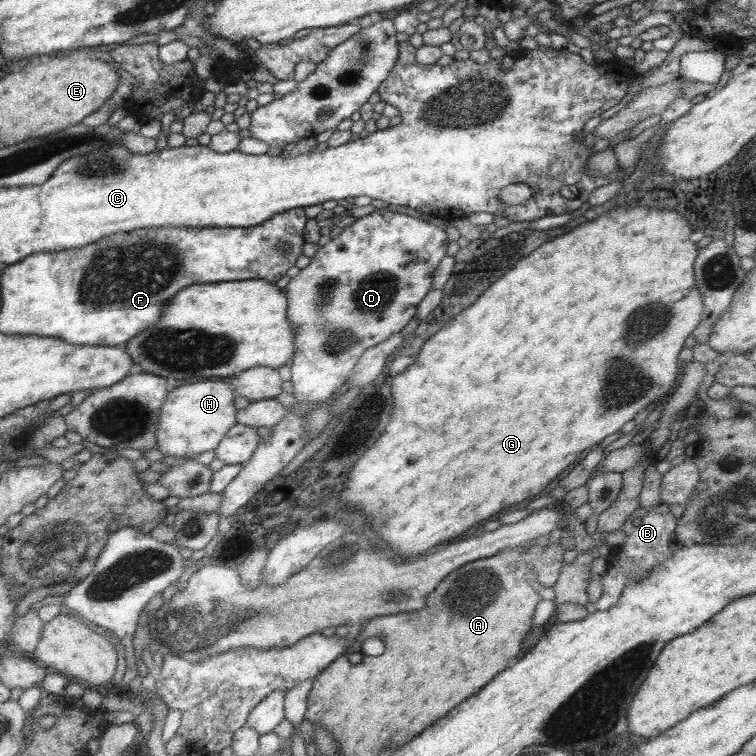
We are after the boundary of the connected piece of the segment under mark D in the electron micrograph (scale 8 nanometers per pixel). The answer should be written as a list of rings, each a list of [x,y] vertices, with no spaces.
[[[381,208],[381,210],[375,210],[372,214],[367,214],[367,216],[356,218],[351,224],[344,226],[339,235],[331,238],[327,244],[317,249],[313,257],[310,258],[309,264],[302,268],[293,278],[290,278],[285,289],[283,289],[287,299],[287,321],[293,325],[292,345],[294,353],[290,363],[290,382],[293,387],[293,391],[290,394],[295,399],[293,405],[325,401],[334,392],[341,391],[360,354],[367,348],[387,340],[387,337],[403,329],[409,320],[415,316],[416,306],[419,301],[430,291],[432,274],[439,261],[446,255],[448,243],[449,240],[446,238],[445,229],[441,228],[441,226],[433,225],[420,218],[399,214],[399,212],[391,212],[387,208]]]

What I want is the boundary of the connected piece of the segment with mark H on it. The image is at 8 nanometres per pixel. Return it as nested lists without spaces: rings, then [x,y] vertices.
[[[223,380],[193,382],[167,391],[156,424],[155,449],[175,458],[191,458],[201,452],[215,450],[227,430],[236,423],[234,395],[232,384]]]

